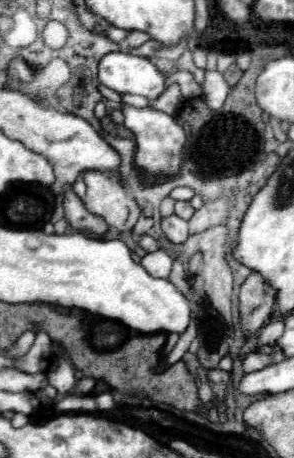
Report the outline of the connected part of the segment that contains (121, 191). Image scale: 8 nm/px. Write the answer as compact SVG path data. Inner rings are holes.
M85 172L81 178L87 184L87 194L83 198L85 208L101 216L107 226L117 232L131 232L139 218L139 206L123 184L119 180L109 180L103 172Z

